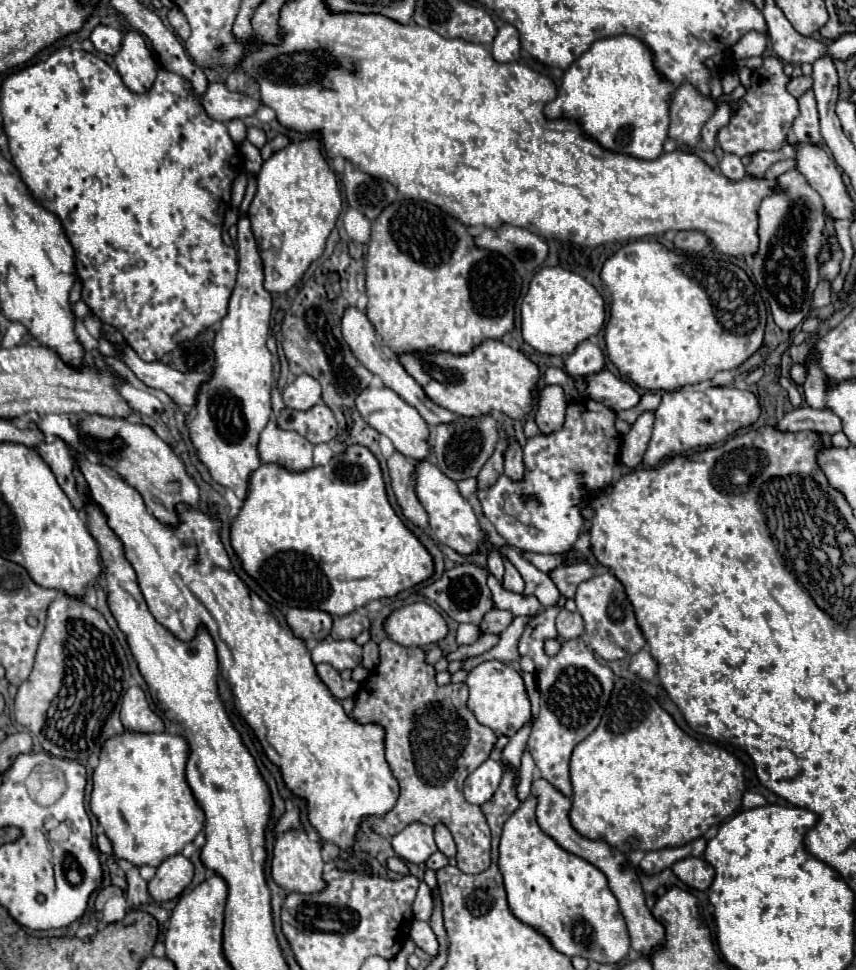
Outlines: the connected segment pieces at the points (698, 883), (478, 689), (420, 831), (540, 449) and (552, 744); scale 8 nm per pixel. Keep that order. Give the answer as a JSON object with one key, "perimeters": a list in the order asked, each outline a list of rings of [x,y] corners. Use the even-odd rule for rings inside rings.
{"perimeters":[[[[683,858],[673,864],[673,872],[693,890],[707,890],[715,874],[713,866],[709,866],[703,858]]],[[[499,660],[481,662],[467,674],[465,684],[469,688],[469,702],[467,702],[469,710],[475,714],[475,718],[483,726],[493,728],[493,732],[513,736],[525,722],[529,722],[531,704],[529,704],[529,698],[525,692],[525,684],[523,684],[523,678],[519,676],[519,672],[515,672],[511,666],[507,666]]],[[[409,824],[405,830],[393,836],[391,846],[399,858],[413,862],[413,864],[421,864],[433,852],[437,852],[433,828],[425,824]]],[[[593,400],[571,402],[563,430],[549,436],[539,434],[525,444],[525,478],[521,482],[499,476],[491,488],[477,492],[485,518],[517,550],[539,554],[569,552],[585,522],[581,504],[613,484],[619,446],[621,434],[615,430],[613,410]]],[[[555,604],[531,618],[519,640],[519,654],[533,658],[537,666],[539,694],[541,694],[541,712],[537,722],[533,724],[527,748],[541,776],[549,780],[565,796],[571,796],[571,780],[569,780],[571,752],[581,740],[585,740],[597,728],[613,690],[613,672],[609,666],[601,666],[595,660],[593,652],[587,650],[581,638],[567,640],[557,656],[545,654],[543,642],[547,638],[555,638],[555,618],[559,610],[561,608]]]]}

